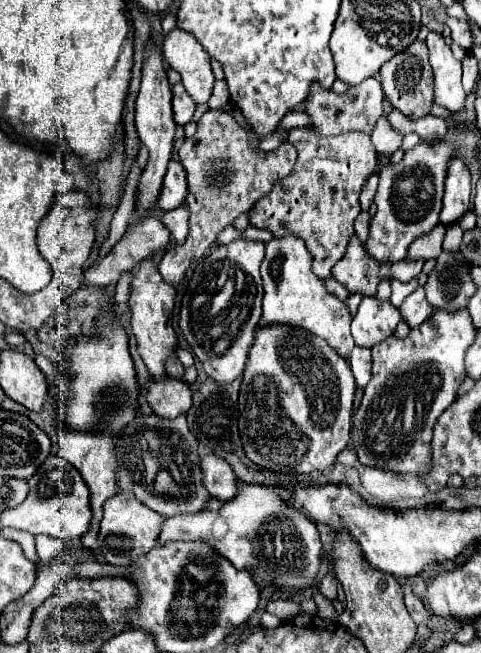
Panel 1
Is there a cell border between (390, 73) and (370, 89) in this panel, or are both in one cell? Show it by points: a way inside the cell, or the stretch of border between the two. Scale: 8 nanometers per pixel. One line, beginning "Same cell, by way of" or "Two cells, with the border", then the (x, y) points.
Two cells, with the border (378, 77), (385, 98)

